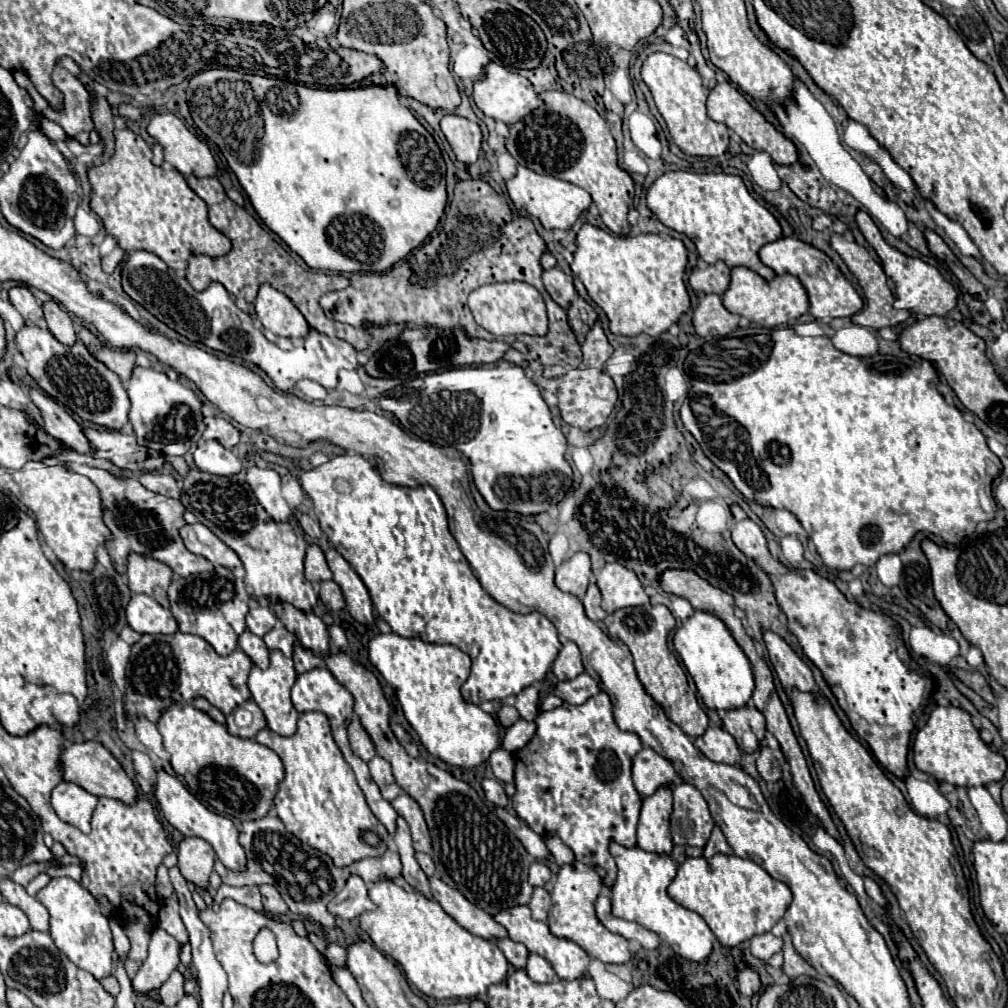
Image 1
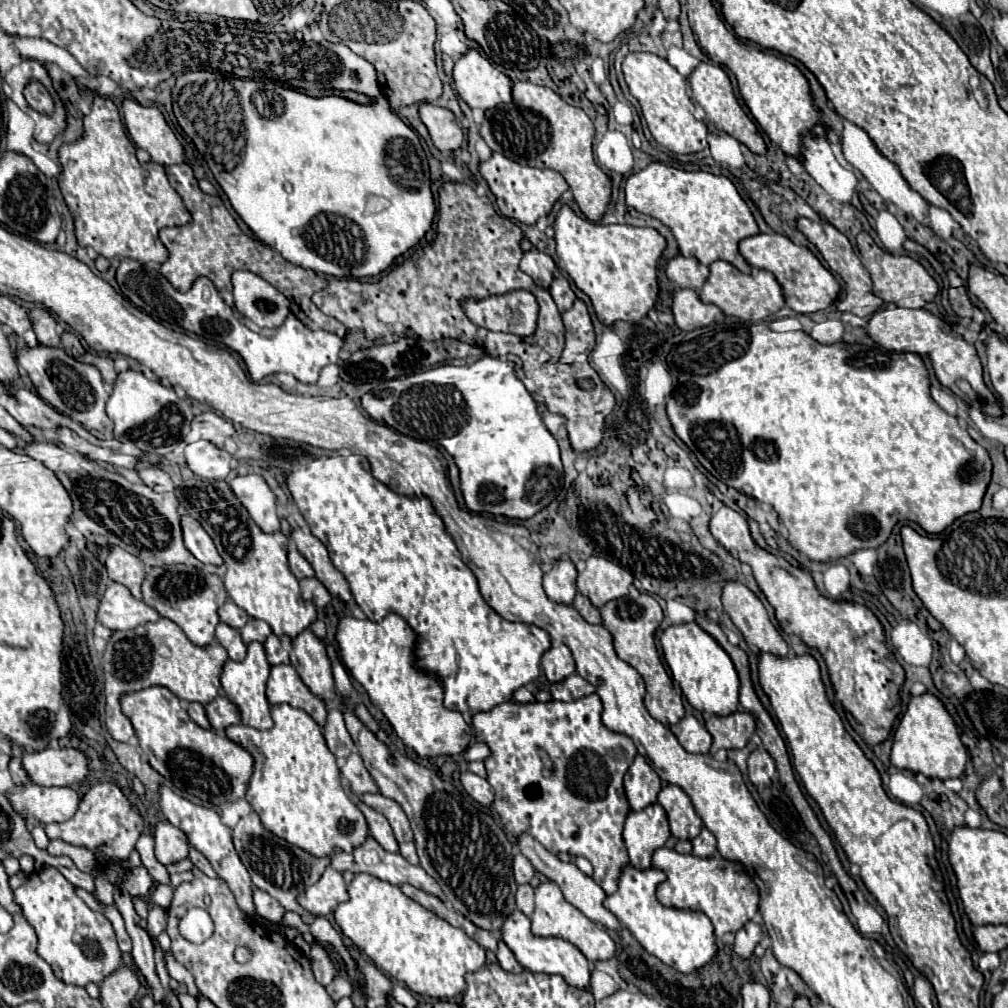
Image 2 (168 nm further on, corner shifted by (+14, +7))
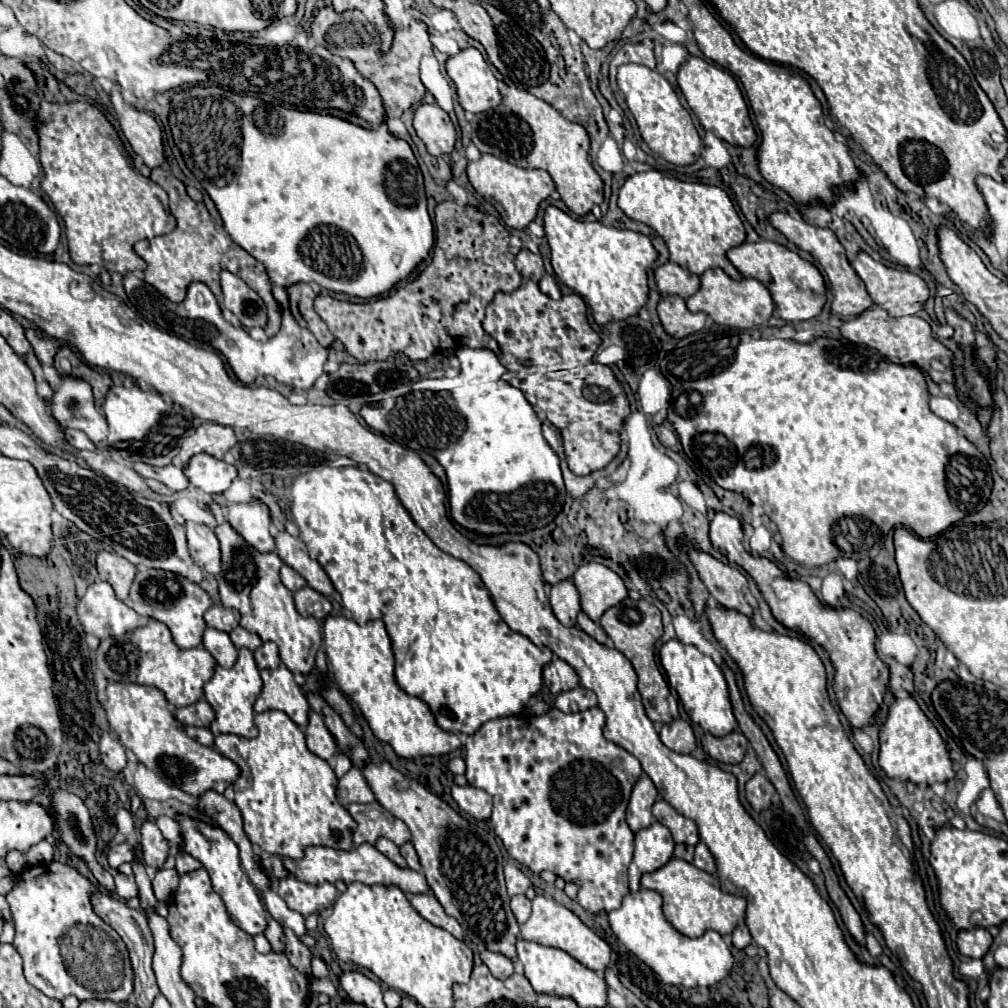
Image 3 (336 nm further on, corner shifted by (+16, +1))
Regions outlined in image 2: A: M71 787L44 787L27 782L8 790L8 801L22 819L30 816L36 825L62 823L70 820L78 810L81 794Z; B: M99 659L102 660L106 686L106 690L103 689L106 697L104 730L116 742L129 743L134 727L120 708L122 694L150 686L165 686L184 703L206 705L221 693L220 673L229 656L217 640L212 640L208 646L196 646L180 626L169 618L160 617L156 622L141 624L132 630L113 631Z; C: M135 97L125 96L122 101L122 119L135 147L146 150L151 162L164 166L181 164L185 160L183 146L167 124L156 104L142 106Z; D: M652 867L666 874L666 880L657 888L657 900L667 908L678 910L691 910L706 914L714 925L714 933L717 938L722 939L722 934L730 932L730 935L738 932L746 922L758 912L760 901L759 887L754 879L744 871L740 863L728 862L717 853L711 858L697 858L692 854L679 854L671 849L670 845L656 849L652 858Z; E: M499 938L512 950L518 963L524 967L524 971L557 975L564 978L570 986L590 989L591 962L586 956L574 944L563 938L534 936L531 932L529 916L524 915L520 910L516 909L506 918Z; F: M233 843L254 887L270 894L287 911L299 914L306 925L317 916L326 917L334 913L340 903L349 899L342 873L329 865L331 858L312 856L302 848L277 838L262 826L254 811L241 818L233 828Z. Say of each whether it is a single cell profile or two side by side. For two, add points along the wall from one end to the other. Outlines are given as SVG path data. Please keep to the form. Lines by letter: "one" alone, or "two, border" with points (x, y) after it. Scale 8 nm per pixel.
A: one
B: one
C: one
D: one
E: one
F: two, border (329, 865), (322, 872), (321, 876), (296, 899), (314, 917)

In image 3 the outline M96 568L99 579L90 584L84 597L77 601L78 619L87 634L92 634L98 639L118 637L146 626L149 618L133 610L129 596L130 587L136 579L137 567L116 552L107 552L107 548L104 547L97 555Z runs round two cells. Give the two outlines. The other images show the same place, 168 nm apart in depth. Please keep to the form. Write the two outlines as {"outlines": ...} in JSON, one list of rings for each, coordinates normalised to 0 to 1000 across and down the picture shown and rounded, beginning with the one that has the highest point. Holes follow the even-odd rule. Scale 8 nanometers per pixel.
{"outlines":[[[[103,543],[96,551],[95,563],[97,575],[110,579],[116,593],[130,600],[128,588],[135,574],[136,563],[115,548],[106,548],[106,544]]],[[[94,576],[76,596],[78,617],[86,629],[97,634],[117,632],[145,621],[148,613],[118,595],[107,577]]]]}

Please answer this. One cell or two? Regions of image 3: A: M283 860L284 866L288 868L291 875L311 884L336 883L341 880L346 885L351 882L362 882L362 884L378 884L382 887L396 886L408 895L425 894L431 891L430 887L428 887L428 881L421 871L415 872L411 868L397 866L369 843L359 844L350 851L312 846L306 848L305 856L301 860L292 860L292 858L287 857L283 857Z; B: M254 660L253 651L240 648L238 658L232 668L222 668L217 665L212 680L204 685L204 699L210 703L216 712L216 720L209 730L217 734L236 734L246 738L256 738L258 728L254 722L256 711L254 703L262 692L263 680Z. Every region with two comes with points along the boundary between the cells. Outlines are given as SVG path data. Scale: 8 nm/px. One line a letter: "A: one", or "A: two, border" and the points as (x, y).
A: one
B: one

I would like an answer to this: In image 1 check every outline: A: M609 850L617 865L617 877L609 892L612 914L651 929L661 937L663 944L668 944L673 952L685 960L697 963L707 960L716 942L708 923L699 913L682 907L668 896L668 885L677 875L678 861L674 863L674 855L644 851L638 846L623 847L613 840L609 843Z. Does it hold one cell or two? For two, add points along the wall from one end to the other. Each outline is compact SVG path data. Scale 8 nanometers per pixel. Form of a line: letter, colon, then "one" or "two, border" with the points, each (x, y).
A: one

